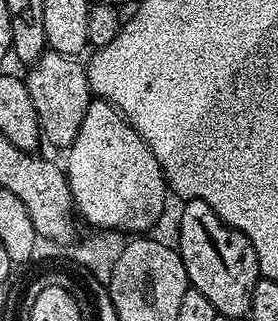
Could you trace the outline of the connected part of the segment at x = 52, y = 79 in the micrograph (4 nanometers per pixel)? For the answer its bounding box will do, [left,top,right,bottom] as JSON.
[24,49,91,148]

